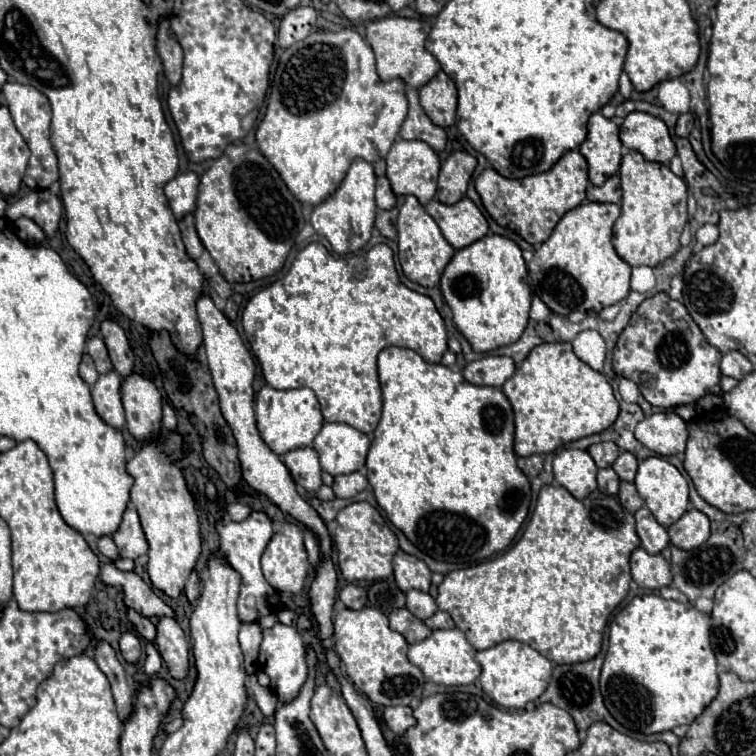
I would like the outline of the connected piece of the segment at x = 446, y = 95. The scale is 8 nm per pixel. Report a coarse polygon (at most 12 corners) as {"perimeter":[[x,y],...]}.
{"perimeter":[[439,71],[419,89],[435,125],[455,123],[457,87]]}

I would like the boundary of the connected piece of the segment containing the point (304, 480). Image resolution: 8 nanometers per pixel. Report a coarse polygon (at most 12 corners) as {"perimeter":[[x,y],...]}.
{"perimeter":[[313,447],[283,455],[297,485],[321,487],[319,455]]}

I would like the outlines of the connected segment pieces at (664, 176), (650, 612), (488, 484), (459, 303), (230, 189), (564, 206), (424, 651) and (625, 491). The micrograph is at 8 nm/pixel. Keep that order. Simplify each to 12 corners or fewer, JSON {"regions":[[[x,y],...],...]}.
{"regions":[[[639,151],[621,161],[613,245],[631,267],[679,251],[687,185]],[[635,597],[599,686],[629,731],[689,725],[719,691],[711,617]],[[379,353],[365,466],[423,553],[477,565],[527,517],[499,387]],[[503,235],[459,249],[441,277],[473,351],[515,343],[531,291]],[[229,145],[193,215],[229,283],[275,275],[305,225],[261,151]],[[567,151],[523,179],[485,169],[489,215],[527,243],[547,241],[585,201],[587,161]],[[439,629],[409,647],[409,661],[441,685],[481,675],[459,629]],[[621,483],[619,501],[629,513],[643,507],[635,483]]]}

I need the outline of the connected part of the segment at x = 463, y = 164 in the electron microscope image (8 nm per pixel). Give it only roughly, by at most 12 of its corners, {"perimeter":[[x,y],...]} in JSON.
{"perimeter":[[451,153],[441,165],[437,199],[453,205],[467,193],[477,159]]}

